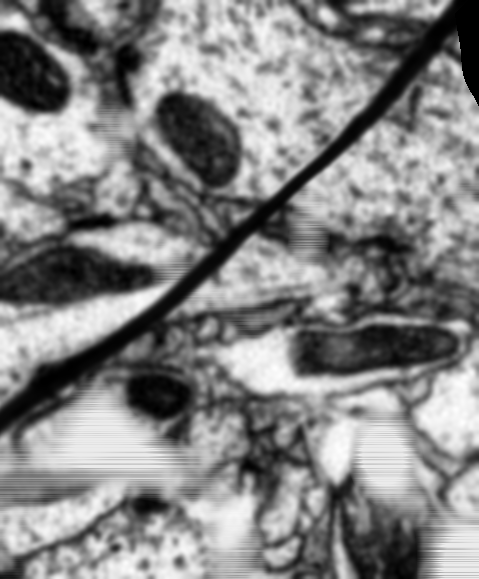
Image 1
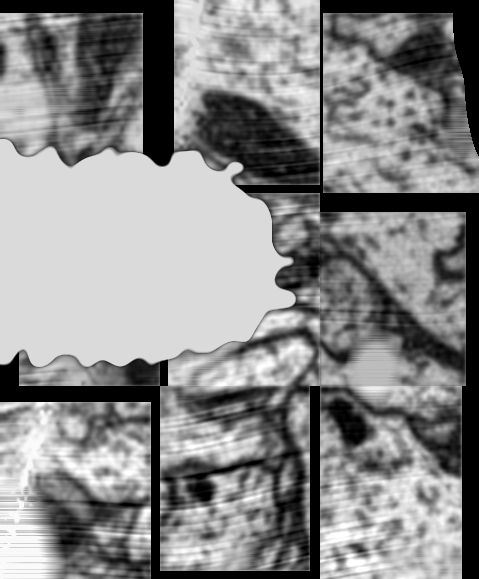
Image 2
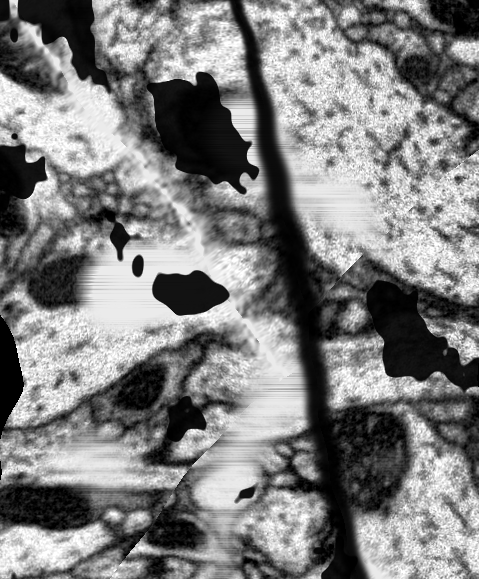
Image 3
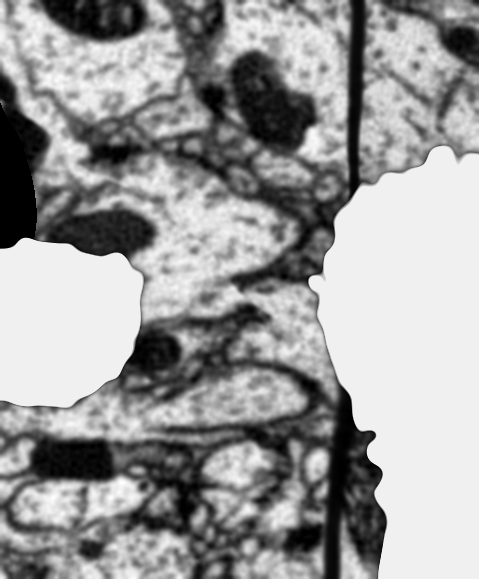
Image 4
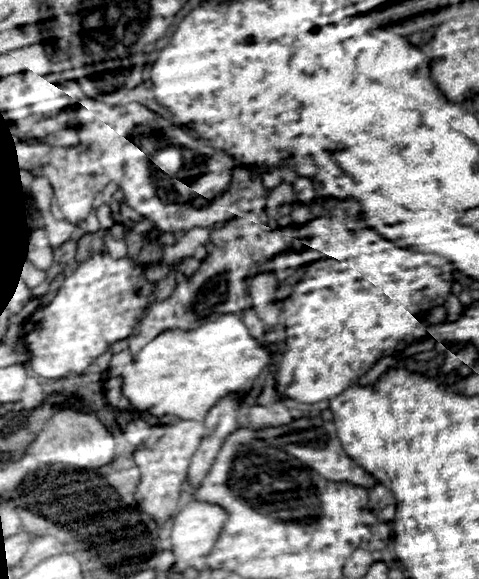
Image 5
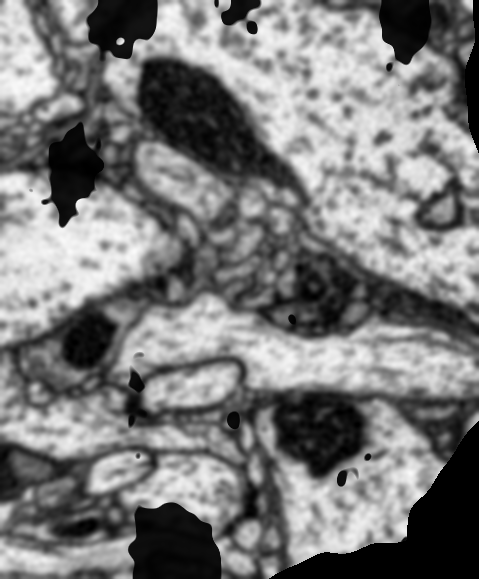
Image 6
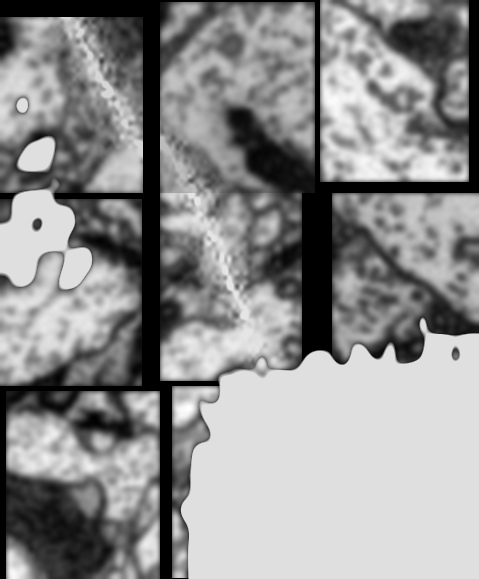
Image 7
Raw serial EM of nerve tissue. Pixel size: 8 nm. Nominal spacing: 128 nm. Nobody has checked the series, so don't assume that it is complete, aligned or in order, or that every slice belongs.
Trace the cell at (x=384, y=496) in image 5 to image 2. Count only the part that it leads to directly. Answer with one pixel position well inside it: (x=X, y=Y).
(x=288, y=480)

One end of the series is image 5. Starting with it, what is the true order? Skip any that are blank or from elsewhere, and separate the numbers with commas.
5, 7, 2, 6, 3, 4, 1

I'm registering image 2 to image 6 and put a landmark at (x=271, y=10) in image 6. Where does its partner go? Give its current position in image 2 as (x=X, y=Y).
(x=305, y=30)

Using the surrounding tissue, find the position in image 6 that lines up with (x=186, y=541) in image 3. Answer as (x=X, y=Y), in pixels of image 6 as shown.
(x=78, y=524)

